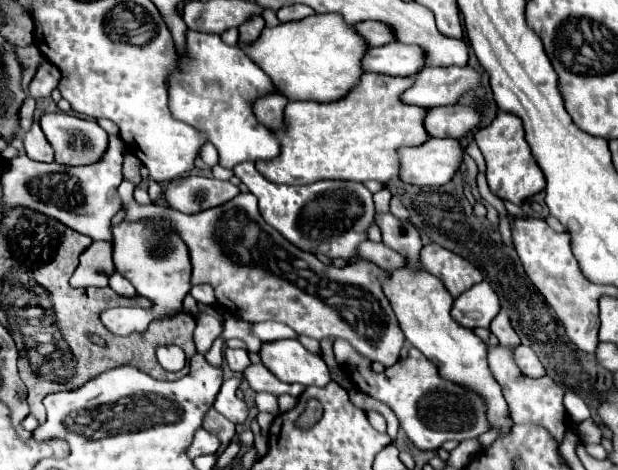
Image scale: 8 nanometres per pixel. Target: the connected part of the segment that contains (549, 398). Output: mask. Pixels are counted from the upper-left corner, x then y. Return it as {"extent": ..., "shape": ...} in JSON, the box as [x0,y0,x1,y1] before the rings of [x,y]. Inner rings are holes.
{"extent":[487,345,567,441],"shape":[[[489,345],[487,347],[489,367],[493,371],[495,381],[503,389],[503,397],[505,397],[505,401],[509,405],[513,423],[535,423],[535,425],[541,425],[557,441],[561,441],[563,433],[567,429],[567,411],[563,407],[563,389],[551,377],[531,379],[531,377],[521,375],[519,367],[515,365],[513,351],[515,351],[515,347],[501,347],[501,345]]]}

